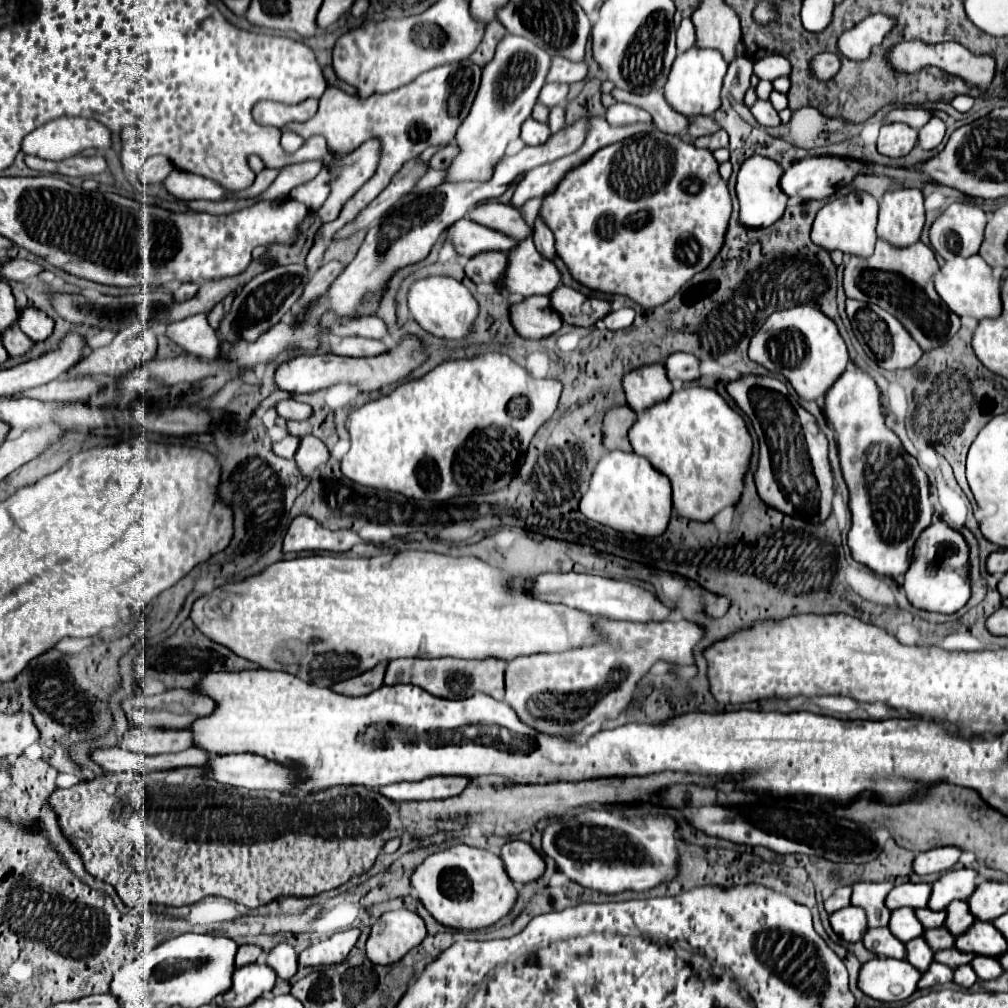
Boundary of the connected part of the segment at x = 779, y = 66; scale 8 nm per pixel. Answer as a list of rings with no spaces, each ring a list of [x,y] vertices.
[[[765,55],[763,59],[755,61],[755,75],[759,79],[769,79],[769,81],[773,81],[777,77],[789,77],[791,63],[779,55]]]

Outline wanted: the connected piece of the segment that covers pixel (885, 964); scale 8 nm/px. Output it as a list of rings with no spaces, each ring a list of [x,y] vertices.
[[[873,959],[861,967],[859,987],[879,1001],[903,1001],[915,993],[921,973],[909,961]]]

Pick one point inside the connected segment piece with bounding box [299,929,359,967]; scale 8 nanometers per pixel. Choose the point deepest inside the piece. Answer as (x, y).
(333, 950)

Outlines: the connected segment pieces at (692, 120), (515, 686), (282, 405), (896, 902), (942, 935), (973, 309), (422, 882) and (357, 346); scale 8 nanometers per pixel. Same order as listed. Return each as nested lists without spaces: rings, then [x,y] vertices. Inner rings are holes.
[[[695,115],[695,117],[687,117],[689,127],[687,127],[687,135],[691,141],[695,141],[701,135],[709,135],[711,131],[717,131],[719,125],[713,121],[713,117],[705,117],[705,115]]]
[[[603,619],[601,631],[607,635],[607,643],[587,647],[583,651],[565,651],[563,655],[525,655],[507,663],[505,671],[505,703],[515,709],[523,723],[533,723],[539,731],[553,735],[573,735],[579,733],[587,723],[605,717],[615,719],[631,701],[635,683],[651,669],[655,661],[671,661],[691,665],[695,661],[695,645],[705,637],[705,629],[695,621],[661,621],[661,623],[629,623],[629,621],[609,621]]]
[[[293,397],[277,401],[275,409],[277,409],[279,417],[283,417],[283,419],[305,419],[305,417],[311,415],[311,407],[305,405],[305,403],[295,401]]]
[[[903,883],[897,885],[889,895],[887,895],[887,907],[899,909],[899,907],[927,907],[931,897],[931,885],[927,883]]]
[[[937,927],[937,929],[927,929],[923,933],[923,937],[927,939],[927,943],[931,945],[933,951],[941,951],[941,949],[951,949],[955,945],[955,937],[947,931],[947,927]]]
[[[981,255],[971,257],[955,257],[953,261],[947,261],[933,277],[935,289],[939,297],[947,303],[947,307],[957,313],[959,317],[967,315],[973,319],[983,317],[999,317],[1001,315],[1001,297],[999,297],[999,281],[993,279],[991,267],[985,263]]]
[[[451,845],[447,849],[431,853],[411,873],[411,887],[421,905],[443,925],[453,929],[485,929],[505,917],[515,899],[517,889],[503,871],[503,863],[497,855],[469,847]]]
[[[341,337],[337,345],[331,345],[331,353],[349,357],[371,357],[387,351],[387,345],[367,337]]]

